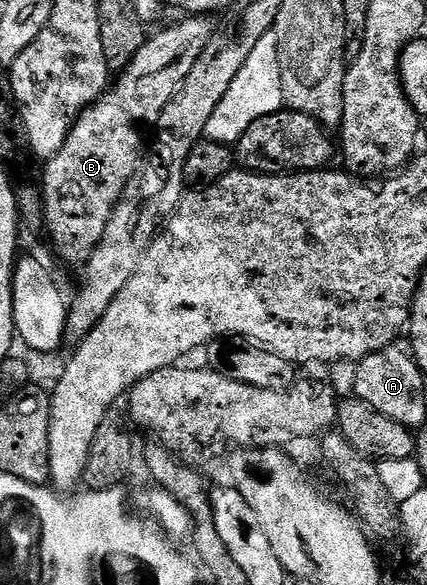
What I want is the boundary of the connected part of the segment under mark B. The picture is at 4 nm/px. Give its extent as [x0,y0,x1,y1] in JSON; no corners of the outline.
[40,16,216,264]

